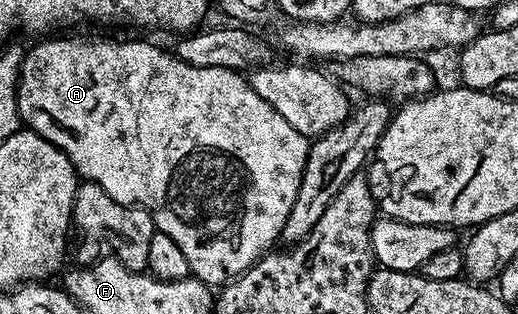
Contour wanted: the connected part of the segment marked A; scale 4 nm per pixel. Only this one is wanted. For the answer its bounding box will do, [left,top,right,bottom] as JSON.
[17,37,311,287]

